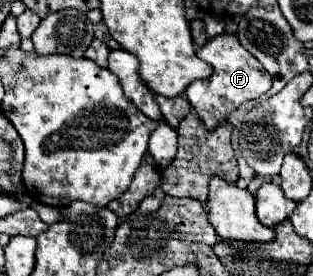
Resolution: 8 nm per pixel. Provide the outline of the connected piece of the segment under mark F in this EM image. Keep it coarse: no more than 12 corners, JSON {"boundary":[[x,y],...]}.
{"boundary":[[237,36],[211,38],[197,56],[213,74],[185,96],[205,128],[271,88]]}

